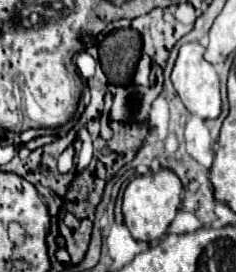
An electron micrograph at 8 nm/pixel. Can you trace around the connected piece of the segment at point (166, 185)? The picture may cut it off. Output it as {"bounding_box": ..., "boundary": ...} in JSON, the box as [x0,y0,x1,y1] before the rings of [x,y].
{"bounding_box":[123,168,181,242],"boundary":[[[161,168],[159,172],[149,172],[143,176],[137,176],[133,182],[129,182],[129,186],[125,188],[123,194],[123,216],[125,216],[125,224],[131,232],[131,236],[135,240],[143,240],[143,242],[153,242],[159,240],[171,220],[175,218],[179,204],[181,204],[181,180],[177,178],[177,174],[169,168]]]}

